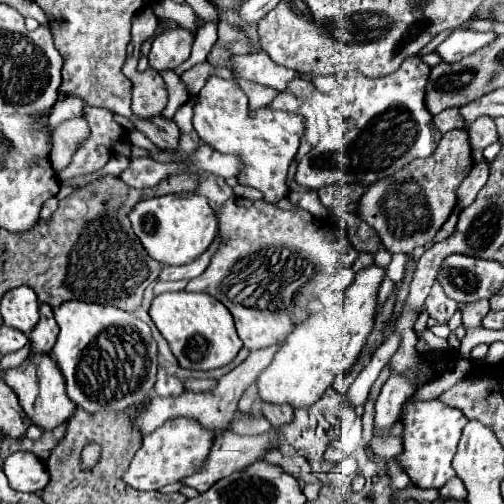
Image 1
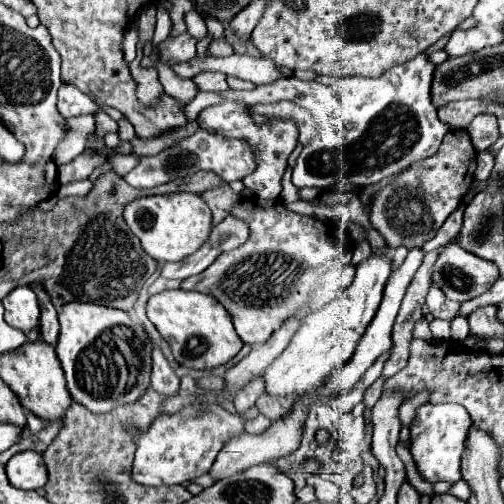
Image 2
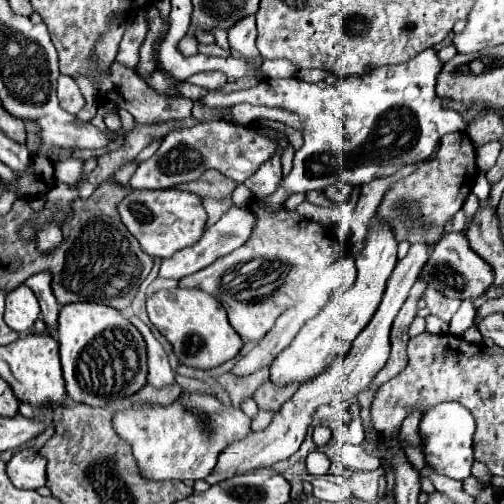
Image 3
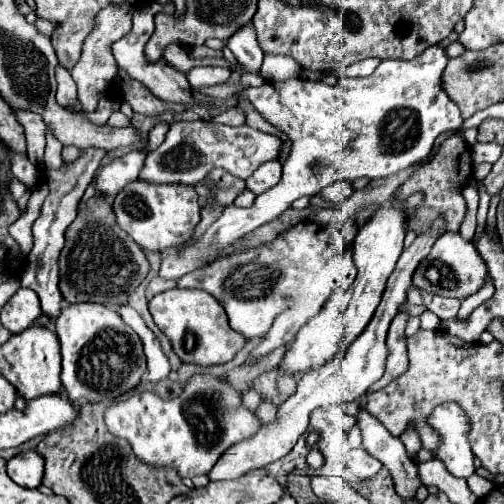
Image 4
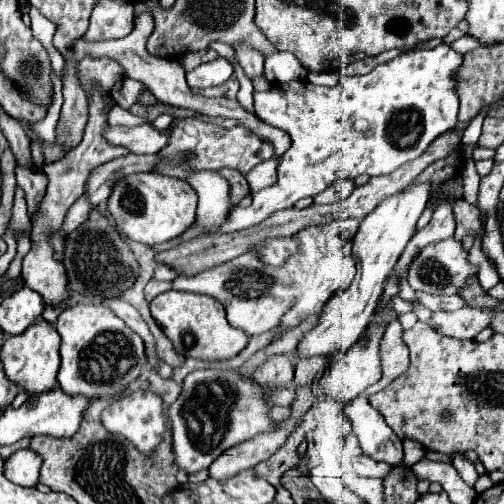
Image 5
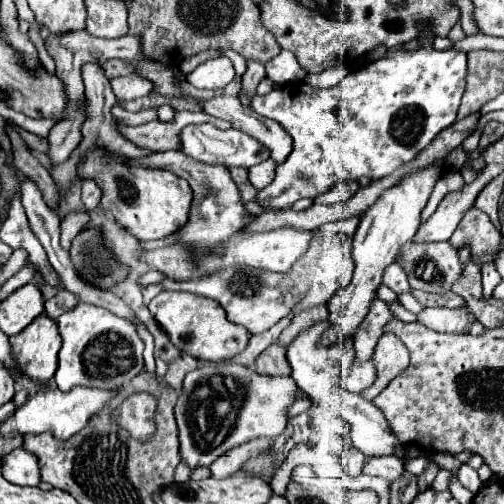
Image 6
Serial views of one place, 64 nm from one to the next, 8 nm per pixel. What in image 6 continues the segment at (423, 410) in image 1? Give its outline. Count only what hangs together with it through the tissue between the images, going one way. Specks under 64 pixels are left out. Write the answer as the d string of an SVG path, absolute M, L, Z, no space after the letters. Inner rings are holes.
M462 464L462 468L460 468L460 482L462 482L464 488L468 488L468 490L474 492L474 494L476 494L476 492L480 490L480 486L482 486L476 470L472 470L468 464Z

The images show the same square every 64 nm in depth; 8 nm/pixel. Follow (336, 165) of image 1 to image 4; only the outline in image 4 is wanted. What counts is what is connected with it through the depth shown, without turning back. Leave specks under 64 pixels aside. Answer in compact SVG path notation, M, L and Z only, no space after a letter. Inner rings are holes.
M433 45L412 60L382 60L374 74L366 78L338 78L336 86L292 78L244 90L242 94L250 98L264 120L292 140L290 154L282 164L282 180L268 192L258 194L250 208L226 206L222 216L196 244L166 256L158 274L166 280L178 280L200 268L218 250L280 216L294 200L316 196L322 188L338 180L354 182L362 176L370 180L384 178L426 158L440 134L462 126L456 102L442 88L442 74L448 60L450 56L445 48Z

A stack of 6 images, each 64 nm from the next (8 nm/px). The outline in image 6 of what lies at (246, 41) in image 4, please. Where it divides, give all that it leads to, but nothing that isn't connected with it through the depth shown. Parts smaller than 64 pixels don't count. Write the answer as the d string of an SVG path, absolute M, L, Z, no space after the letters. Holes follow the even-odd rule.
M248 62L248 70L242 76L242 88L240 88L240 94L238 94L238 98L244 104L244 108L248 108L252 104L252 96L256 94L256 88L258 88L258 84L260 84L260 80L264 76L266 76L266 72L264 72L262 64Z

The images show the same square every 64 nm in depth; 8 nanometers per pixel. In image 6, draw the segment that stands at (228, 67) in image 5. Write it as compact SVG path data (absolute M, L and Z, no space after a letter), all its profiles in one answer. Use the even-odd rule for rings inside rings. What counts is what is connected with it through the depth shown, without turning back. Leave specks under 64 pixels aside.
M218 56L202 62L194 72L188 74L188 82L198 89L215 90L224 88L234 80L236 72L226 56Z

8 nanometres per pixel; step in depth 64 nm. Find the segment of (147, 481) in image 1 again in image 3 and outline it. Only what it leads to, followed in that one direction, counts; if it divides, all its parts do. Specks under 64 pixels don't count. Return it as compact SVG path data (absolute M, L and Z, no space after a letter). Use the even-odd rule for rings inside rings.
M186 392L168 406L132 404L114 412L112 416L116 434L132 444L142 476L152 480L206 478L216 466L220 452L228 444L242 440L252 432L250 422L252 418L248 418L244 412L236 412L232 404L222 404L216 394L200 392Z

